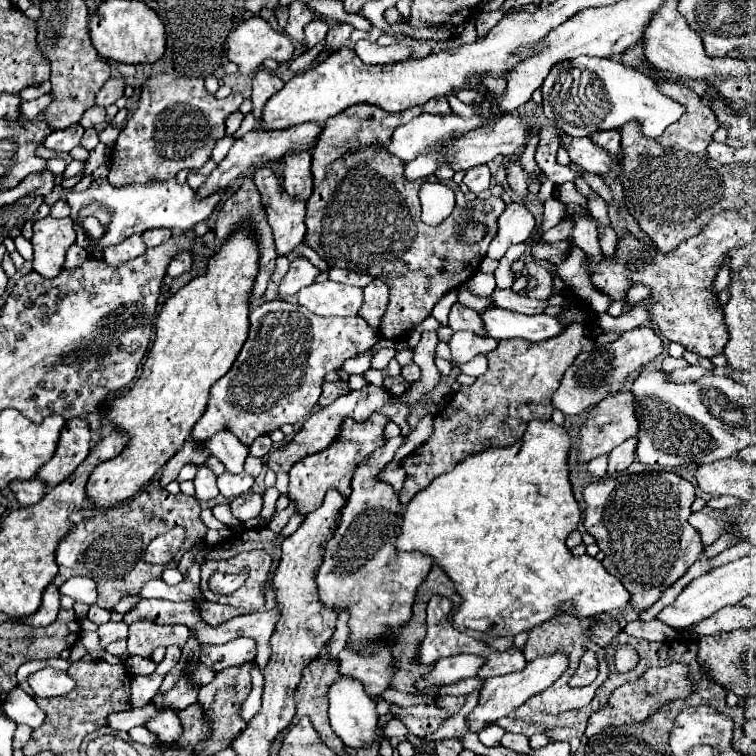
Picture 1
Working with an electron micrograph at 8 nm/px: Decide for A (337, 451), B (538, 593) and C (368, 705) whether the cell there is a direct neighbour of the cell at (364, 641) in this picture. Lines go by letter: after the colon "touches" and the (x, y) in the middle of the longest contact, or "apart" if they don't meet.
A: touches (358, 465)
B: touches (411, 550)
C: apart

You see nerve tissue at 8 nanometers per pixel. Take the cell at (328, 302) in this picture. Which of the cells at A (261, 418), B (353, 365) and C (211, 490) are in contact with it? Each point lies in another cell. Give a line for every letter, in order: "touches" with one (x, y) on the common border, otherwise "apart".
A: touches (319, 314)
B: apart
C: apart

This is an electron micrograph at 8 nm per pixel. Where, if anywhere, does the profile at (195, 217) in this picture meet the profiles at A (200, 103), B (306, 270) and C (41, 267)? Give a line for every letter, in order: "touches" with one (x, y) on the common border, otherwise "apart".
A: touches (138, 182)
B: apart
C: touches (73, 227)

